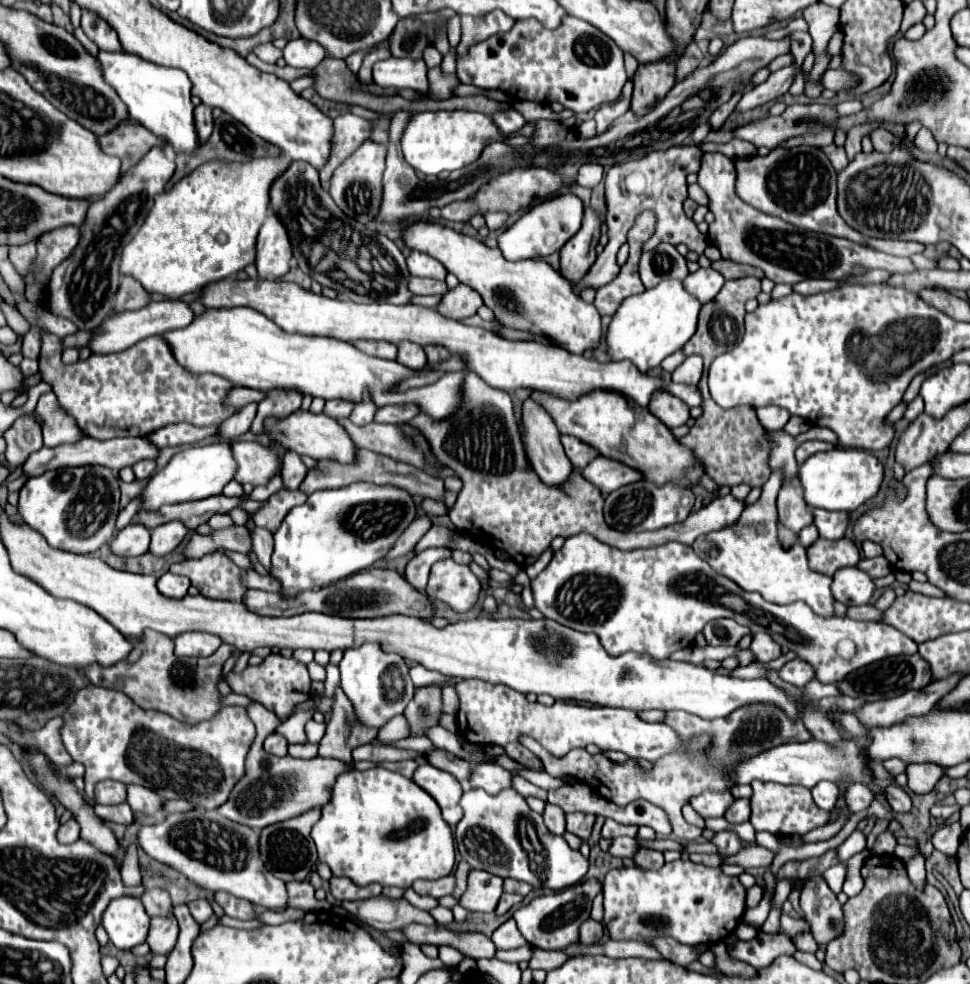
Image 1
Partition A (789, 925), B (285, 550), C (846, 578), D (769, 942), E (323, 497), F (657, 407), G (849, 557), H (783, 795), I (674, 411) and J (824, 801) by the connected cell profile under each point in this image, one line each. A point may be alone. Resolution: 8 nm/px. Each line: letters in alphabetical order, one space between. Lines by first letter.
A
B E
C
D
F I
G
H
J

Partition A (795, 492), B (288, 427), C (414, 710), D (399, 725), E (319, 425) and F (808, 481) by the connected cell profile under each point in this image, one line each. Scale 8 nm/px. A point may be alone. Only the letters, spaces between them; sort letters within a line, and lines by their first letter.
A
B E
C
D
F

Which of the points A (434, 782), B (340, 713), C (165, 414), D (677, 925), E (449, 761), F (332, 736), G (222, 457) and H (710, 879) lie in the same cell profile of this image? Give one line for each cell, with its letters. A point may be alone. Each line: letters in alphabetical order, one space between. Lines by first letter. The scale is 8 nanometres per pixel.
A
B F
C
D H
E
G

